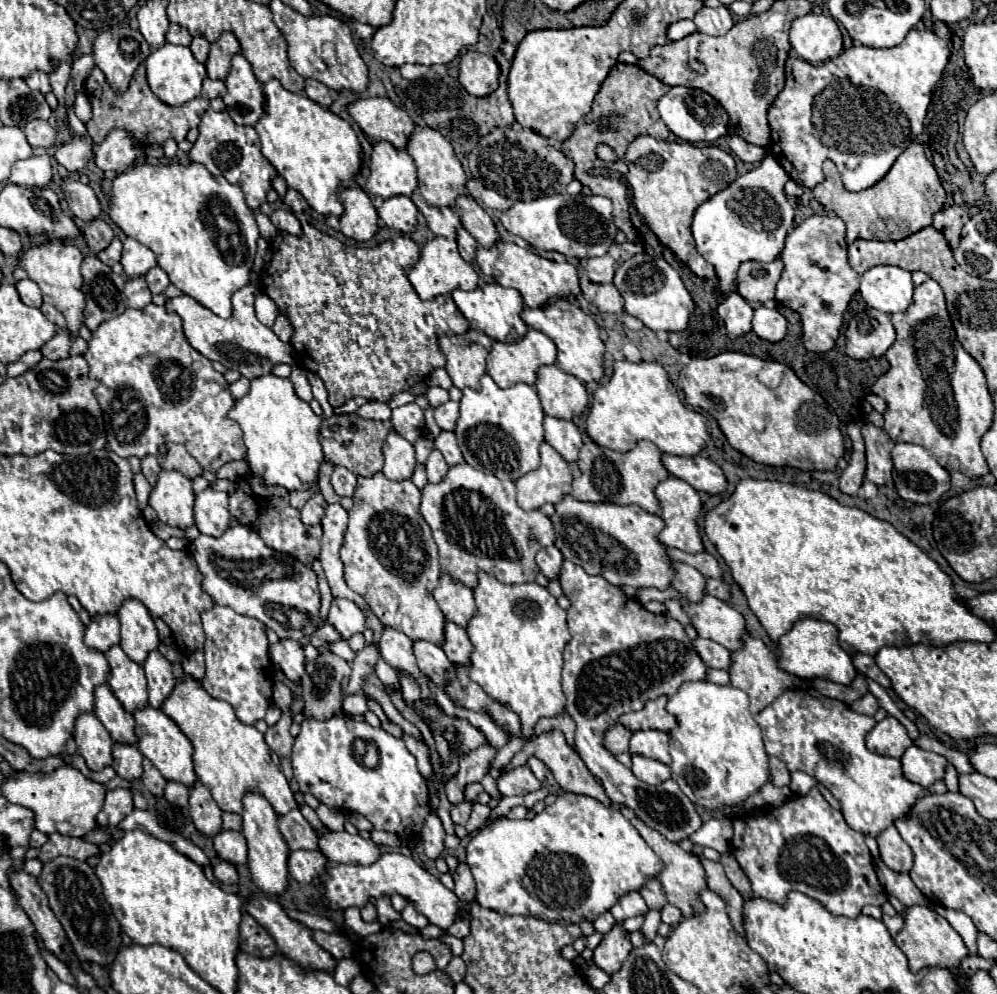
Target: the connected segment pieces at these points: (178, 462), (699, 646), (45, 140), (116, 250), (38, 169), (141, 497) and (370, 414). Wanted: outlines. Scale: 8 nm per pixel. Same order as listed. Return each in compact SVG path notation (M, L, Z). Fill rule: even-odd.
M162 444L156 458L164 470L178 470L188 478L196 478L202 474L200 464L188 454L182 444Z
M696 638L692 642L692 646L696 648L698 656L702 658L702 662L708 668L722 668L722 670L728 668L728 664L730 664L730 652L724 646L716 644L712 640L704 640L704 638Z
M30 120L24 128L26 136L28 136L28 144L32 148L36 146L44 146L44 148L52 148L54 146L54 138L56 138L56 130L46 122L46 120Z
M114 238L114 240L110 242L110 246L108 246L104 252L98 254L98 258L100 258L104 264L114 266L114 264L120 260L120 254L122 254L122 240L120 240L120 238Z
M42 154L42 156L30 156L28 160L18 160L12 166L12 176L10 182L18 184L18 186L46 186L52 180L52 164L50 164L50 156Z
M138 472L138 474L134 474L134 490L136 490L136 498L138 498L138 508L140 508L140 510L142 510L142 508L146 508L152 486L148 484L148 480L146 480L140 472Z
M366 402L364 406L360 406L356 412L352 412L354 416L360 416L364 420L380 420L380 422L388 422L390 420L390 406L384 402Z

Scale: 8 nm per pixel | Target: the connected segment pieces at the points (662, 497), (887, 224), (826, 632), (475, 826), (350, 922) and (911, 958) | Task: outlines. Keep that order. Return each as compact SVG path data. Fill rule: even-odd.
M668 476L666 480L662 480L656 488L656 498L660 502L660 508L662 508L662 514L660 518L664 520L664 530L658 534L658 540L664 544L664 546L672 546L672 548L678 548L678 550L684 550L684 552L690 552L690 554L696 554L696 552L702 552L702 540L700 540L700 532L698 532L698 516L700 516L700 510L702 510L702 502L700 502L700 496L698 492L684 480L676 478L676 476Z
M912 142L894 162L890 172L872 188L862 192L848 192L840 180L836 164L826 160L823 164L825 180L812 192L814 198L826 208L832 210L846 224L846 242L852 244L856 238L864 240L902 240L926 226L932 224L932 216L942 210L946 202L946 192L940 184L940 178L926 158L924 148L918 142Z
M802 618L778 640L780 668L798 678L828 678L836 684L850 684L856 676L852 658L838 644L838 630L824 620Z
M476 802L476 804L472 806L472 814L470 814L470 820L468 820L468 824L466 824L466 830L468 830L470 834L478 832L478 830L488 822L488 818L490 818L490 808Z
M348 908L344 912L344 930L346 932L354 932L358 936L370 936L370 934L376 934L380 932L380 922L364 922L360 918L360 910L358 908Z
M912 906L906 908L906 924L894 938L896 946L906 954L912 972L918 972L922 968L958 968L960 962L968 956L968 948L962 940L962 936L948 924L946 918L936 914L934 910L926 906Z

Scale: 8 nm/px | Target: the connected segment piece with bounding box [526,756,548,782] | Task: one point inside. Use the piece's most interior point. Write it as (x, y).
(538, 767)

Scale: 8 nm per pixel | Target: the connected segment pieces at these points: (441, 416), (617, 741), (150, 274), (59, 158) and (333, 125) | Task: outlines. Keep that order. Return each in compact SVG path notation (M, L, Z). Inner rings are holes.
M448 400L442 406L434 408L434 418L442 430L454 430L456 420L458 420L458 402Z
M614 726L608 732L604 732L604 746L612 752L612 754L620 754L620 752L628 752L628 740L630 740L632 732L624 726Z
M154 266L152 270L146 272L146 282L148 282L148 288L152 294L162 294L166 290L166 286L170 284L168 274L160 266Z
M74 136L70 142L64 142L56 148L54 158L68 172L80 172L92 158L92 142L88 136Z
M278 80L264 84L264 116L254 124L262 142L262 154L282 174L290 188L300 192L306 202L320 214L340 216L344 212L338 194L354 182L360 168L360 142L352 126L340 116L324 110L306 94L294 94L280 86Z

